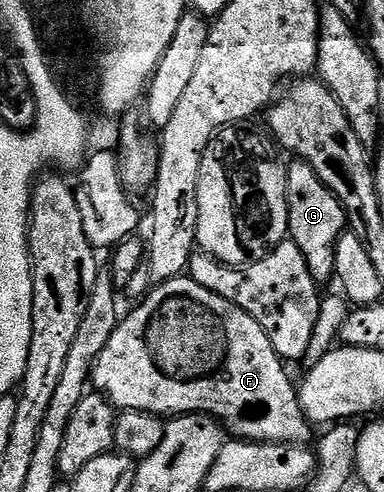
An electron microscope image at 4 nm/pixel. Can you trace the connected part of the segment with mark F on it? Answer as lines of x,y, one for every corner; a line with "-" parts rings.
181,275
172,277
169,281
159,282
155,287
148,290
146,296
137,305
140,306
125,321
123,318
117,324
116,330
110,335
104,350
98,355
90,378
91,384
103,396
107,397
117,410
150,413
161,419
171,419
185,413
207,413
208,416
216,418
233,438
241,441
277,441
287,445
302,445
311,442
313,426
304,416
297,386
294,381
292,385
287,371
284,370
286,368
285,362
274,351
270,339
266,339
266,331
262,331
262,327
258,327
255,319
246,311
242,311
242,307
238,307
231,297
223,297
206,287
202,287
191,275

